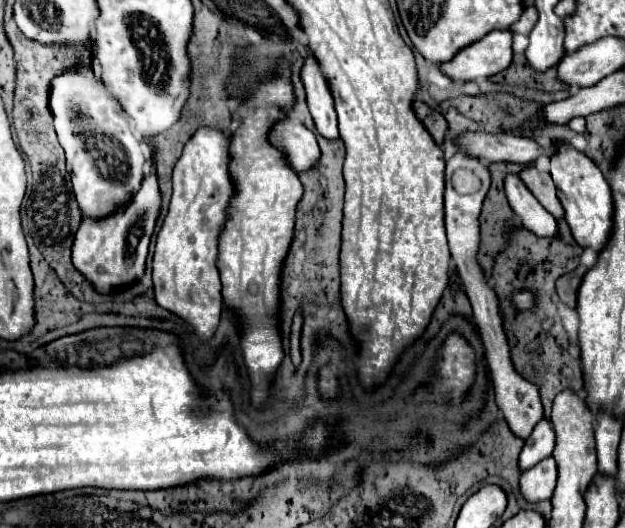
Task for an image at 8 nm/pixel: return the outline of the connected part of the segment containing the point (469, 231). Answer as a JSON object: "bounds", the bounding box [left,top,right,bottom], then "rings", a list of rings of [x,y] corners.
{"bounds":[445,151,543,439],"rings":[[[457,151],[455,157],[447,161],[447,185],[445,185],[445,227],[447,227],[447,239],[449,239],[449,249],[451,257],[457,265],[457,271],[461,275],[461,281],[465,285],[465,293],[471,301],[473,307],[473,317],[481,335],[481,341],[487,351],[487,361],[493,373],[493,385],[495,385],[495,399],[499,405],[501,415],[509,423],[511,431],[517,437],[527,439],[533,431],[533,427],[543,419],[543,403],[539,395],[539,387],[535,383],[525,381],[513,367],[511,363],[511,351],[509,343],[505,339],[501,319],[499,319],[499,303],[493,287],[487,283],[485,273],[481,265],[477,263],[477,251],[479,251],[479,215],[481,215],[481,205],[483,199],[489,191],[491,185],[491,173],[487,165],[479,159],[473,157],[465,151]]]}

